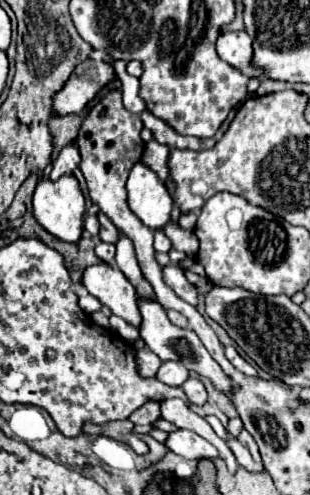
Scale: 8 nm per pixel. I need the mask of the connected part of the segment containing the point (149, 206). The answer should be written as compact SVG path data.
M137 162L127 180L129 208L149 228L163 230L171 220L173 198L165 184L143 162Z

